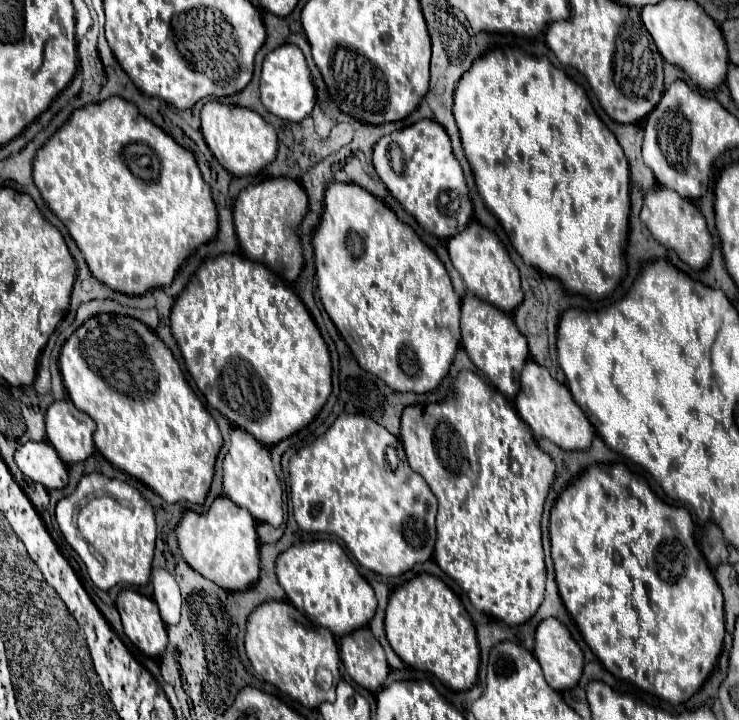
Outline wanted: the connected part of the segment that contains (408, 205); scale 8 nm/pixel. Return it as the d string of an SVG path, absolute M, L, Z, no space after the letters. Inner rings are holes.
M420 120L412 126L382 136L374 146L372 162L390 194L418 220L428 234L452 238L468 226L472 218L472 202L464 182L464 172L454 158L446 130L438 122Z

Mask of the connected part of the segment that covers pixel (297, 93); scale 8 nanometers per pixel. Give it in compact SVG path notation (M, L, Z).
M282 44L264 58L262 76L260 76L260 96L268 112L288 122L300 122L312 112L316 104L316 88L306 58L298 46Z

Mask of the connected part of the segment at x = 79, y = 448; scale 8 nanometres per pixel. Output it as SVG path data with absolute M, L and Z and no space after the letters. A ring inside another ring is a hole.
M70 400L52 402L46 410L46 436L66 464L86 460L94 452L94 420Z

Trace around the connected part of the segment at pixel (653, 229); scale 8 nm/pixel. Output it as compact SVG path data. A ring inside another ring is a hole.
M656 186L656 190L650 190L644 196L644 206L640 212L640 220L648 226L650 234L660 242L662 246L676 250L678 256L694 270L700 270L708 264L712 254L712 238L706 226L704 216L700 210L686 198L680 198L674 190L668 190L666 186Z

